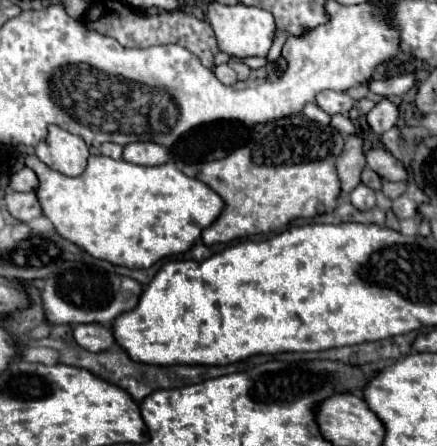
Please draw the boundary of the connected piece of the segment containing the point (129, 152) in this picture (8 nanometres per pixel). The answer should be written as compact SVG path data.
M135 141L123 147L123 159L135 165L163 165L169 161L169 153L153 141Z

